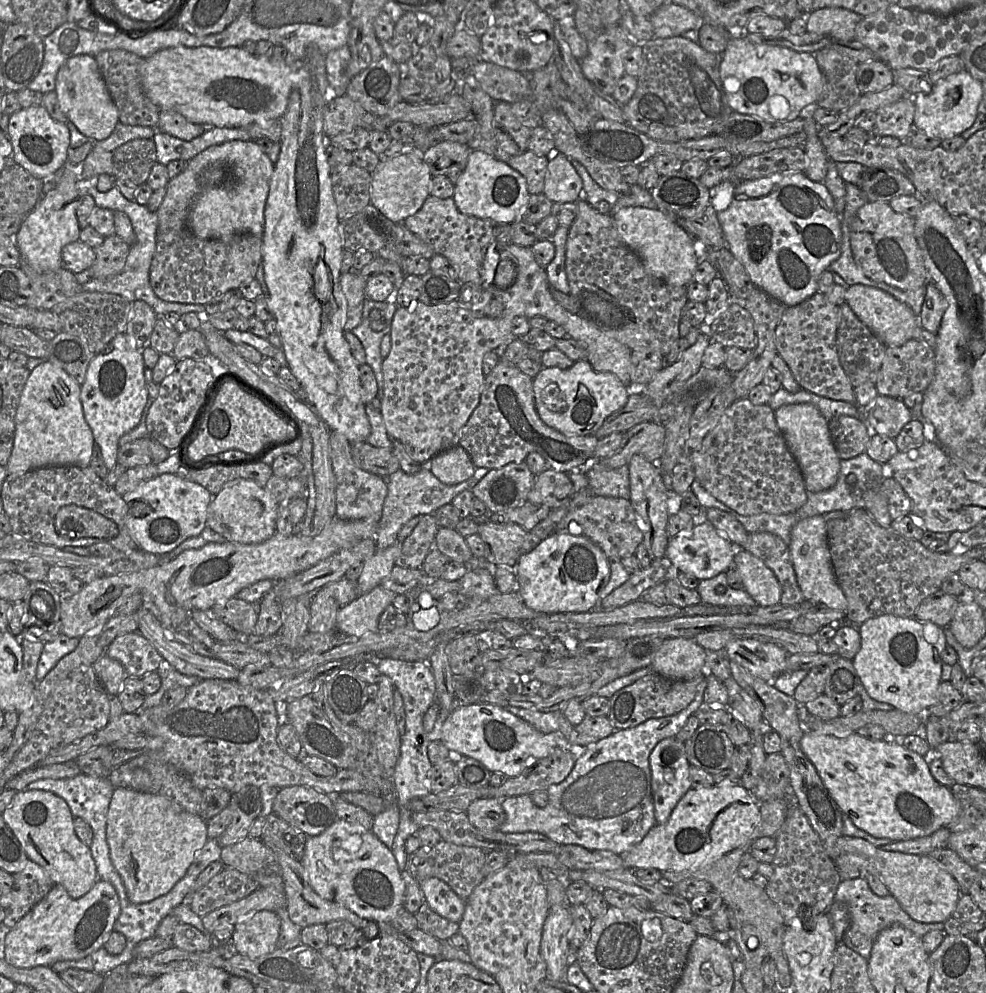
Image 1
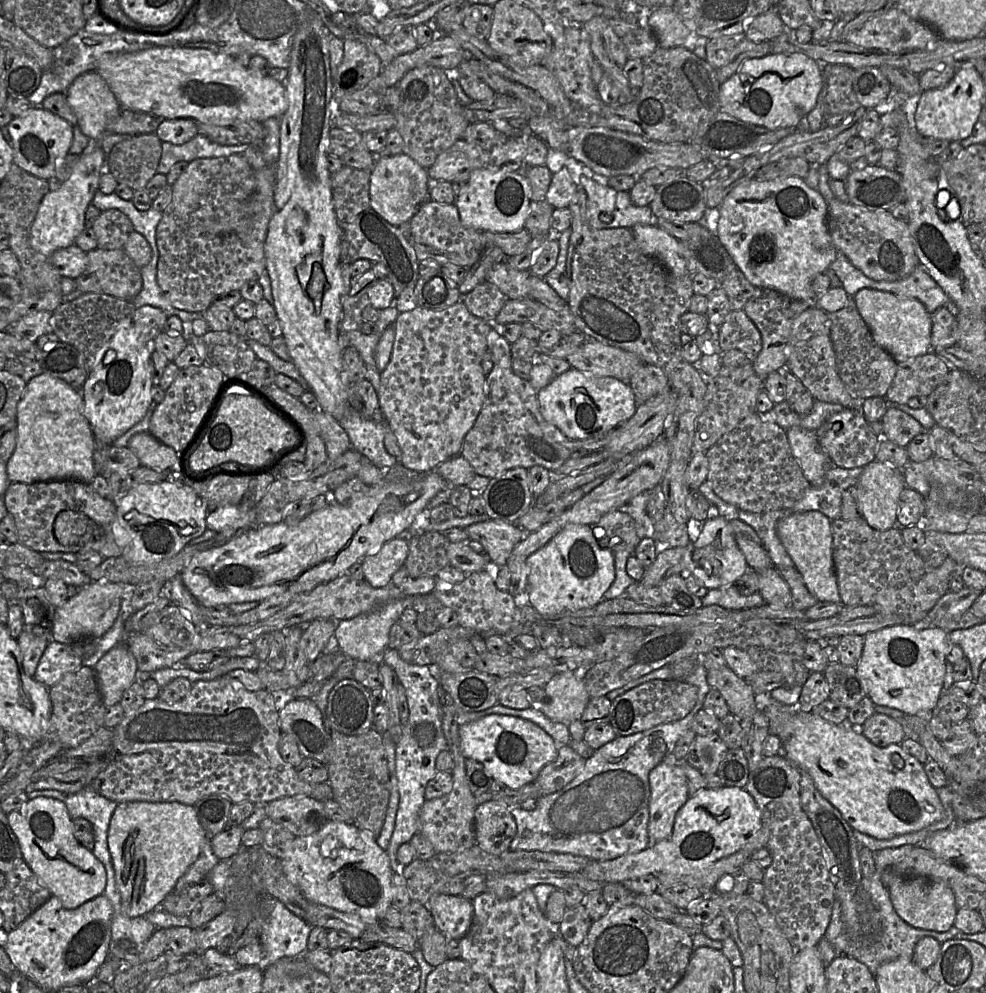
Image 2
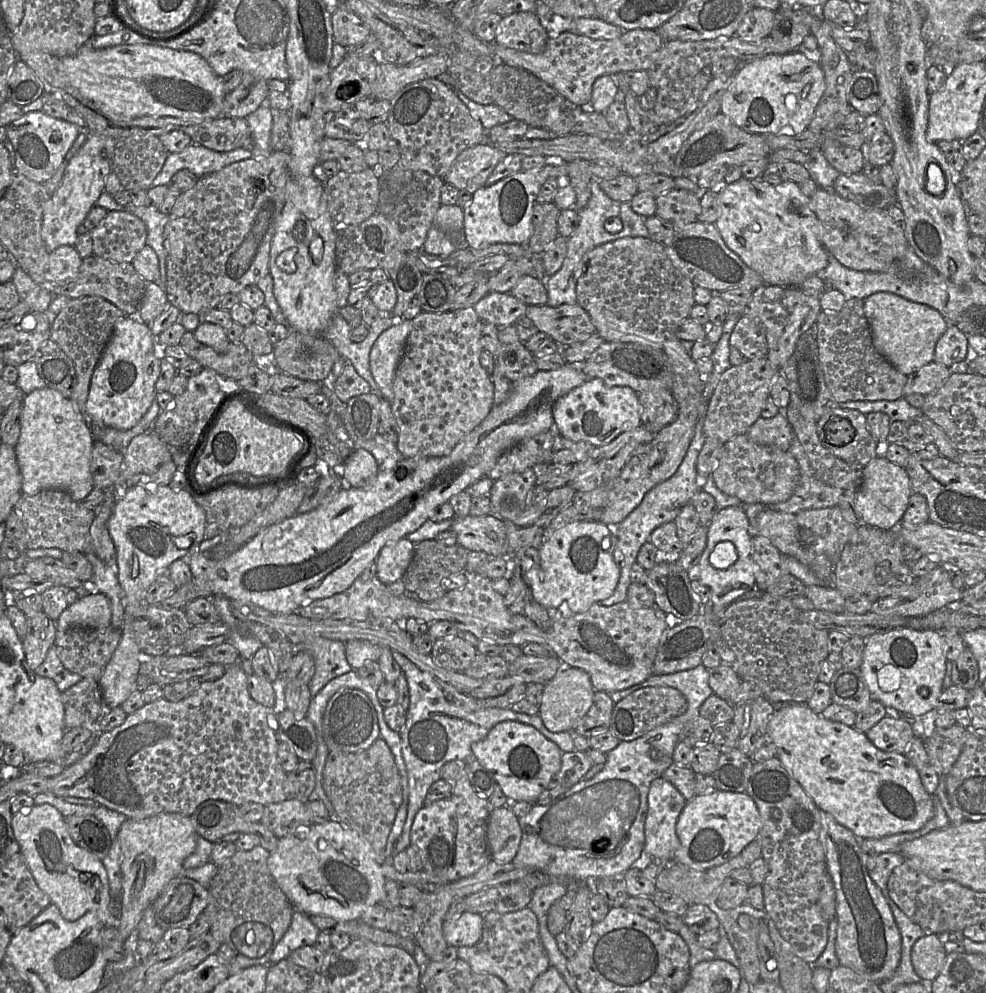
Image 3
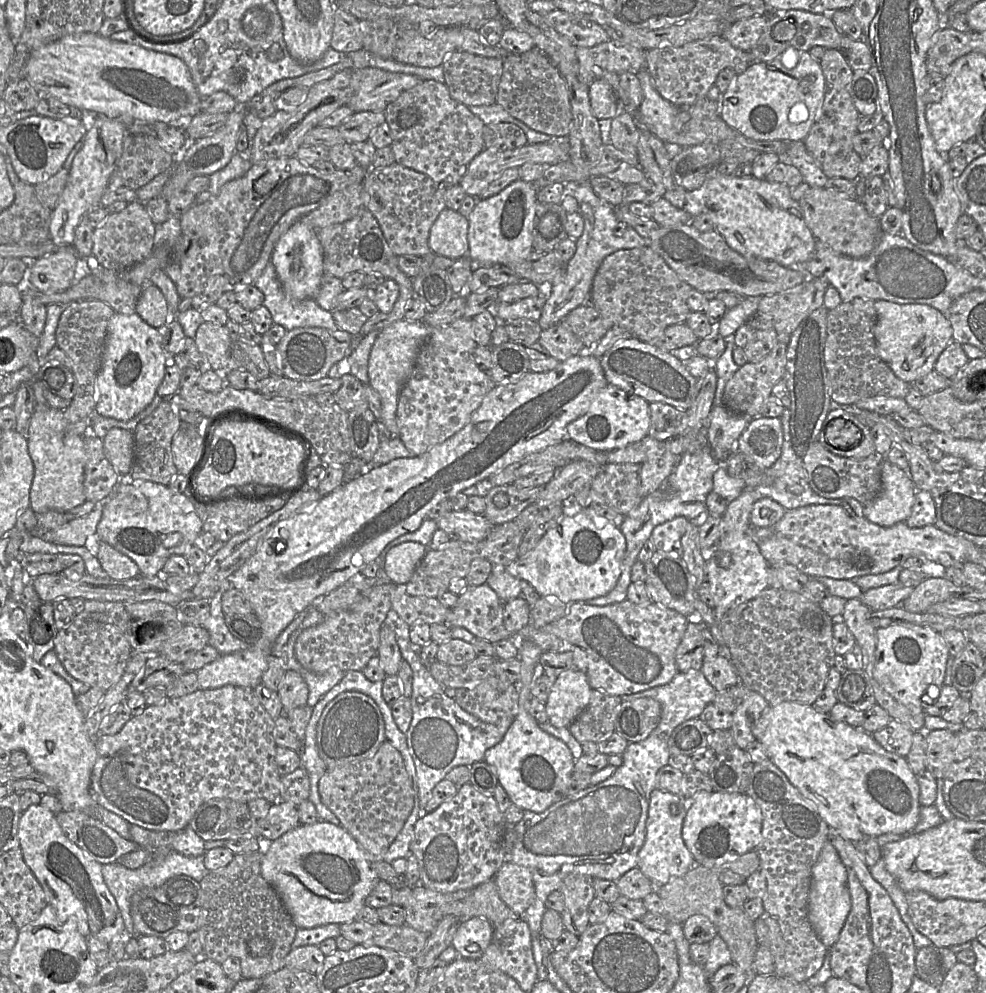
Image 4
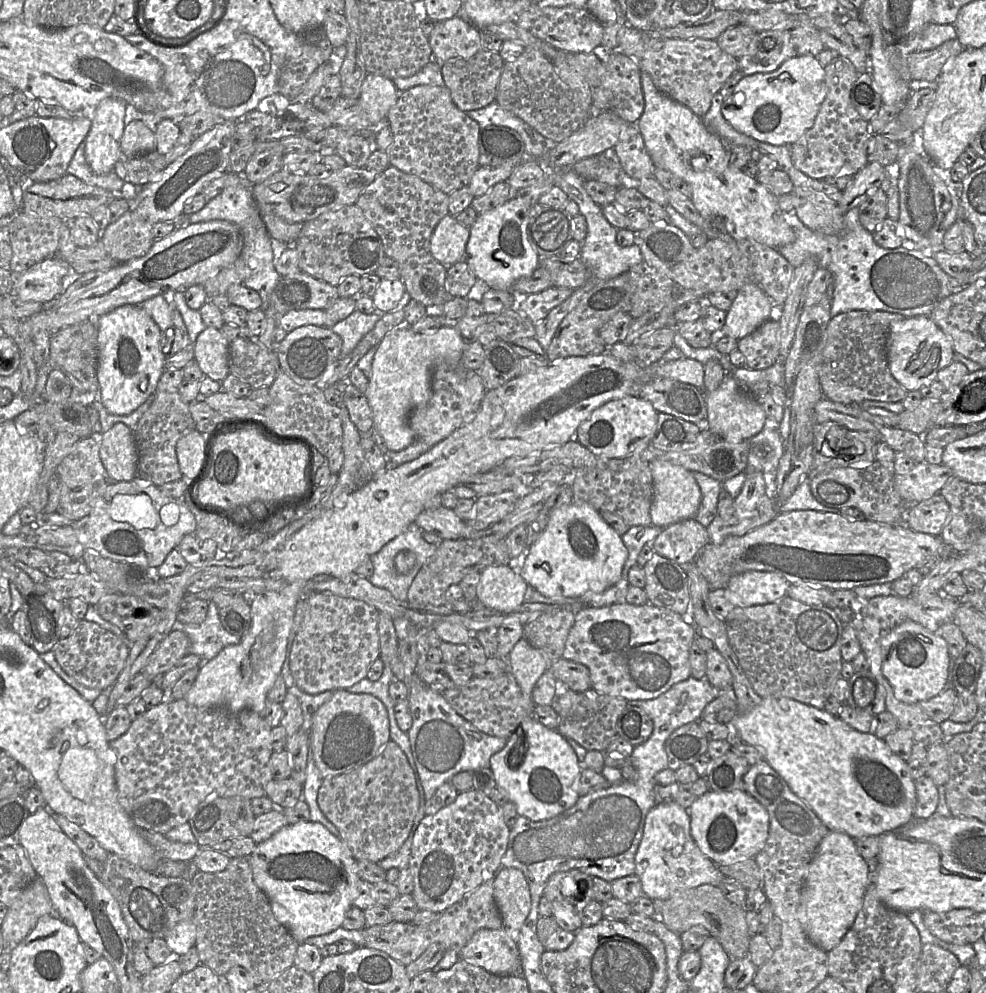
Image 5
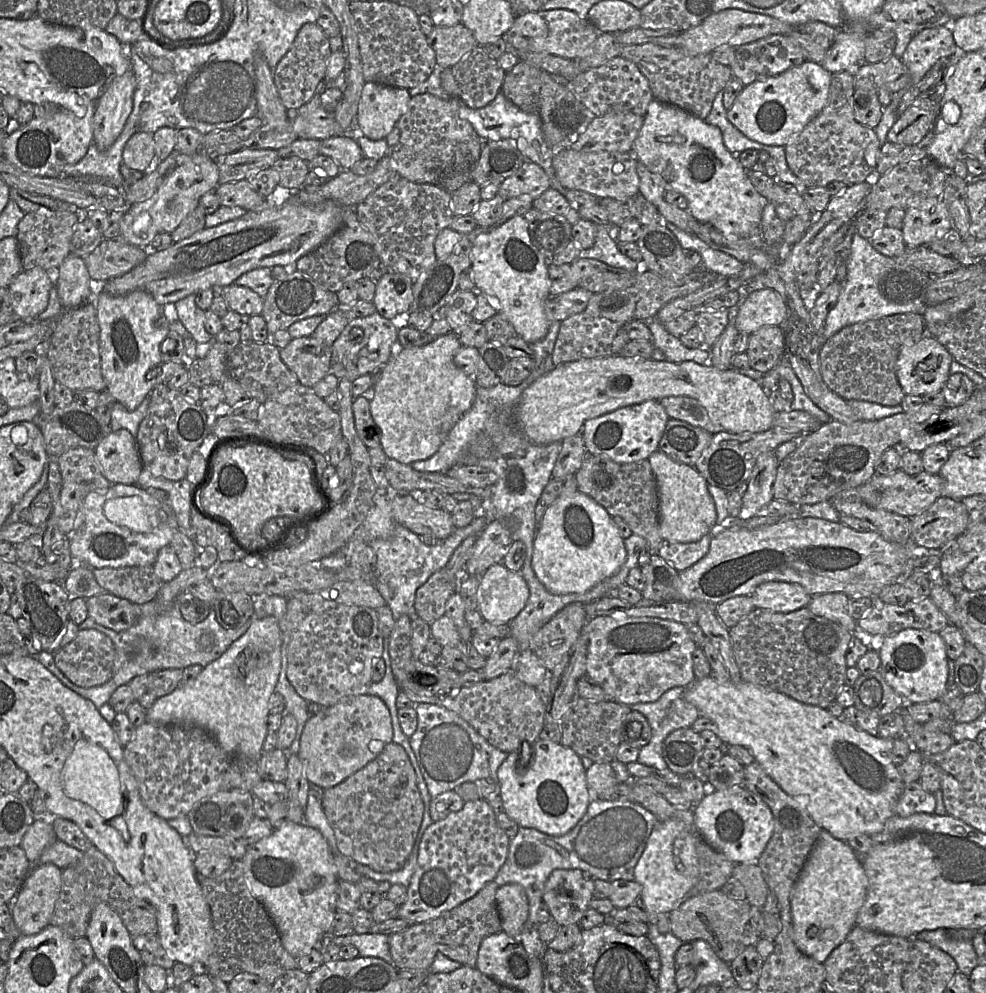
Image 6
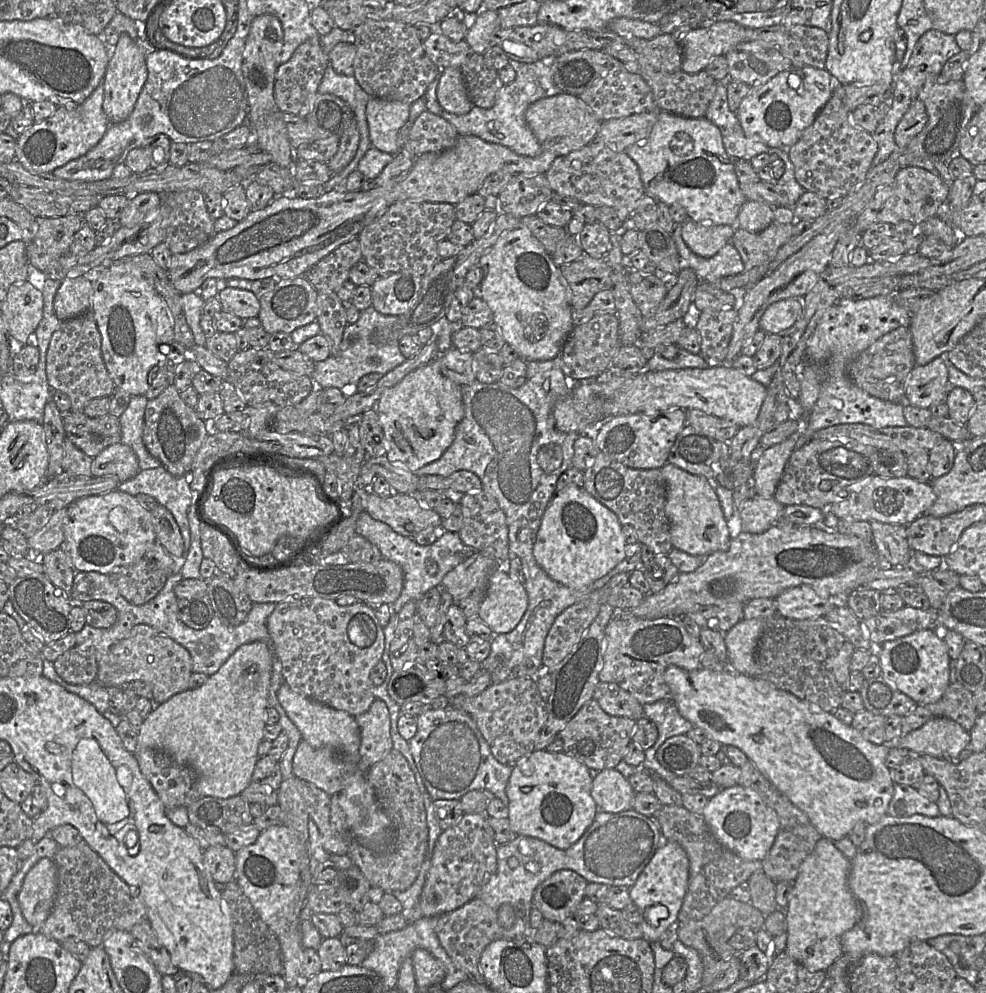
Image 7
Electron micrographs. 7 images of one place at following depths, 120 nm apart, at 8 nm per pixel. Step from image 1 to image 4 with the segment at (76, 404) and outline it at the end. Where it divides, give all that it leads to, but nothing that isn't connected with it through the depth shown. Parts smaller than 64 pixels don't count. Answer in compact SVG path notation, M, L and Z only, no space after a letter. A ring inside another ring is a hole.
M36 404L27 431L28 452L34 465L30 489L30 508L41 514L48 511L67 512L85 501L84 436L67 432L64 412L47 404Z

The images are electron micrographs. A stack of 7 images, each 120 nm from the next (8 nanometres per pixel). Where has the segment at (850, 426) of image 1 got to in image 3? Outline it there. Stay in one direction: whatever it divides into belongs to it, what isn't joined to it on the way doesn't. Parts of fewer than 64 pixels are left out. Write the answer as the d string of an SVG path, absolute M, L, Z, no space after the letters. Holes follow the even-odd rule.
M833 404L817 421L817 434L821 444L837 458L851 465L865 467L873 458L881 455L881 447L867 427L866 415L857 411L839 408ZM836 419L846 419L854 428L854 437L844 446L834 446L826 440L826 424Z

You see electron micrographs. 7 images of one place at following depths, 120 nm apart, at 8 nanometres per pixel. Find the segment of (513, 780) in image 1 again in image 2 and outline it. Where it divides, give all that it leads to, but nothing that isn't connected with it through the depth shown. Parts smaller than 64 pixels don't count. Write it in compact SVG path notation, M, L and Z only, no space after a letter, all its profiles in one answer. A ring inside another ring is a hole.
M558 745L557 759L547 764L534 781L541 795L549 795L567 786L584 768L586 759L569 745Z

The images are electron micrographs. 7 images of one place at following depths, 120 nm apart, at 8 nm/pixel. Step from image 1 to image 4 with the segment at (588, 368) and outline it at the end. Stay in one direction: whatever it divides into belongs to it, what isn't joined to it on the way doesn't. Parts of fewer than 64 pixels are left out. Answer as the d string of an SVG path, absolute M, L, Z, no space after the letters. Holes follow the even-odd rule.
M611 384L602 388L588 411L567 426L567 438L597 451L622 449L648 436L650 428L649 402Z

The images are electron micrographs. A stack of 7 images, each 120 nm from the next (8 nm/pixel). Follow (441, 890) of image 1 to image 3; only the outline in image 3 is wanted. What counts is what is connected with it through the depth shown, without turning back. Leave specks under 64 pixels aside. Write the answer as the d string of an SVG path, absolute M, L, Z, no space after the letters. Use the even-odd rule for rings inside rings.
M464 911L456 919L448 919L445 915L443 921L443 935L448 946L458 947L469 947L479 942L482 936L483 930L483 916L477 913Z

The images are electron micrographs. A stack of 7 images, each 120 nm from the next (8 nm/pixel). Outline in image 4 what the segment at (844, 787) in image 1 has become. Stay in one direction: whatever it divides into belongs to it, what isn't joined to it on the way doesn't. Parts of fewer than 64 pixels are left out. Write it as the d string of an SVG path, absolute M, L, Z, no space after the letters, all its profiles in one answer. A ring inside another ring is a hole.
M781 702L770 705L764 712L754 735L765 746L769 759L815 805L829 827L842 837L857 842L886 833L906 833L918 824L921 805L917 775L912 772L905 757L885 750L862 728L854 728L829 714L819 713L809 704Z

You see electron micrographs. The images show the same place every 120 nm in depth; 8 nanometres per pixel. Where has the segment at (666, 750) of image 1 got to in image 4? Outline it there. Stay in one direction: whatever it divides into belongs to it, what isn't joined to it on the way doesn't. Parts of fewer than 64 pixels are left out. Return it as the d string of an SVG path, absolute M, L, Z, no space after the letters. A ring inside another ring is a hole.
M655 788L650 794L646 821L645 842L638 853L638 867L656 887L666 884L671 878L681 876L696 862L682 838L682 827L687 812L685 798Z

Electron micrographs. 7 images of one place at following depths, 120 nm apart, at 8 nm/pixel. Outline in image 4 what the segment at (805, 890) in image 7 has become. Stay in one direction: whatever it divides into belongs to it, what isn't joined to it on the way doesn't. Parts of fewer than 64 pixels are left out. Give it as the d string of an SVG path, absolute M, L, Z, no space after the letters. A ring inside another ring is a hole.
M827 840L812 869L808 901L808 917L823 944L830 948L837 941L851 909L851 895L847 885L847 869L830 842Z

